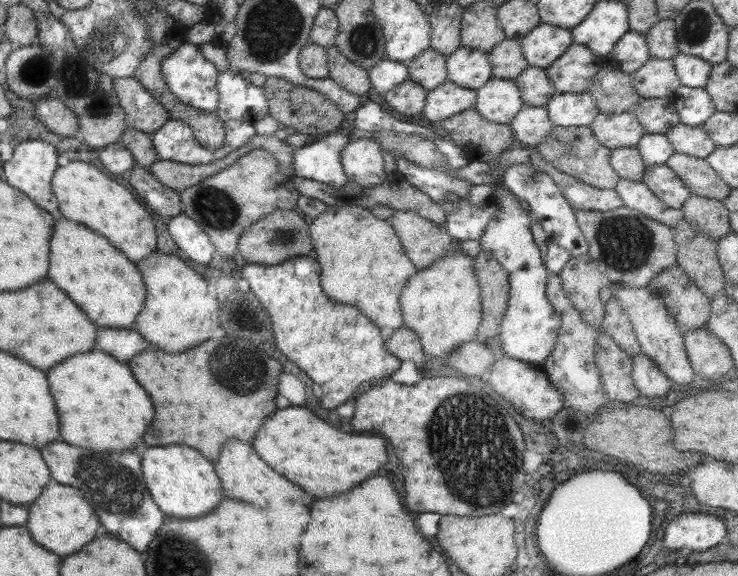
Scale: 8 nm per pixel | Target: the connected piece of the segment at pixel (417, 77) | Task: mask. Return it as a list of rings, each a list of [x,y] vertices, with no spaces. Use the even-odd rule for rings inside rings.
[[[429,48],[423,50],[406,63],[408,78],[430,91],[446,81],[445,63],[446,56]]]

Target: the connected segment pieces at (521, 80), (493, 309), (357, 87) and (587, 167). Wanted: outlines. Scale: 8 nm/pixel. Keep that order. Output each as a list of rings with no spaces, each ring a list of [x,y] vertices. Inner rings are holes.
[[[527,66],[513,81],[525,105],[543,107],[555,93],[545,69],[542,68]]]
[[[488,252],[475,256],[473,273],[480,288],[482,319],[478,326],[476,341],[492,352],[495,360],[504,356],[499,346],[499,325],[503,321],[503,313],[509,299],[509,282],[503,267]],[[489,344],[489,346],[487,346]]]
[[[332,45],[325,50],[327,57],[328,78],[339,85],[345,92],[361,96],[369,92],[370,80],[368,71],[355,66],[343,57]]]
[[[552,125],[551,132],[548,132],[541,142],[536,144],[535,151],[559,172],[575,177],[593,188],[613,189],[620,179],[609,166],[610,149],[598,143],[589,126],[561,127]]]

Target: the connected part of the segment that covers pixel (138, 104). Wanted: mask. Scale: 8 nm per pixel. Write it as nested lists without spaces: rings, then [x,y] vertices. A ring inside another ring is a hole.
[[[129,76],[129,78],[113,78],[112,87],[117,100],[119,100],[120,107],[123,109],[124,120],[127,127],[152,134],[170,118],[167,110],[165,110],[135,78],[131,76]]]

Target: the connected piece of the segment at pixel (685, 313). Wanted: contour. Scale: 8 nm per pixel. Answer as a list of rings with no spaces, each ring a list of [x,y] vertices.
[[[674,265],[663,269],[647,285],[665,305],[682,333],[705,327],[710,316],[710,299],[696,287],[696,283],[684,274],[683,268]]]

